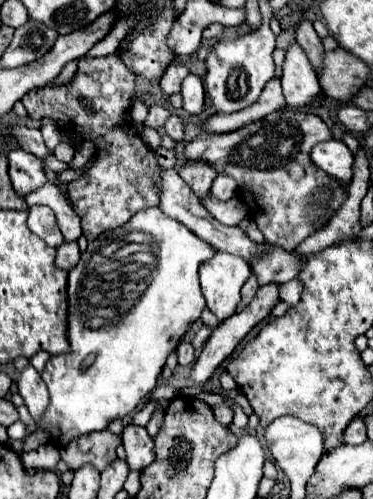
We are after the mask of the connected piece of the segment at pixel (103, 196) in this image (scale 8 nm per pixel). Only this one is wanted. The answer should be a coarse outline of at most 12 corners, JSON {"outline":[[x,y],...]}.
{"outline":[[84,56],[22,98],[98,160],[68,200],[86,240],[158,206],[158,164],[126,116],[136,76]]}

